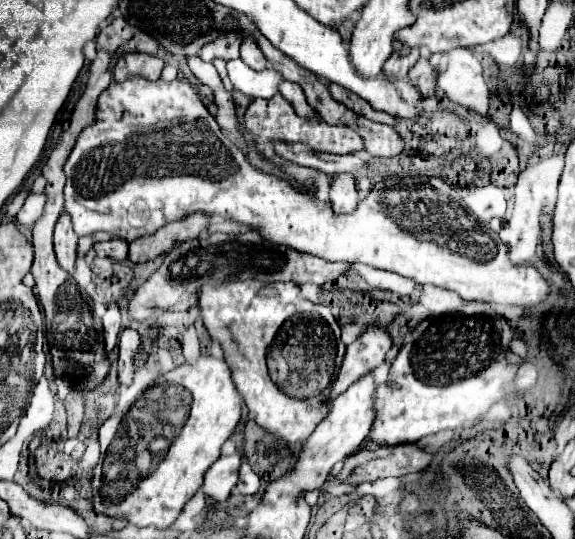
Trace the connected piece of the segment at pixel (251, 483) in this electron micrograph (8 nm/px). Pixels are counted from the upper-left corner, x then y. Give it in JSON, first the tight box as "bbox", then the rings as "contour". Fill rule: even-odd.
{"bbox":[236,463,260,495],"contour":[[[242,463],[240,467],[240,481],[236,485],[236,491],[242,495],[254,495],[260,489],[260,477],[250,467],[250,463]]]}

